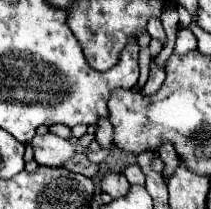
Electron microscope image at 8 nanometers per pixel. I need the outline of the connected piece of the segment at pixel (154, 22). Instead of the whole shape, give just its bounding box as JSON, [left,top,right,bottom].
[148,17,166,43]

